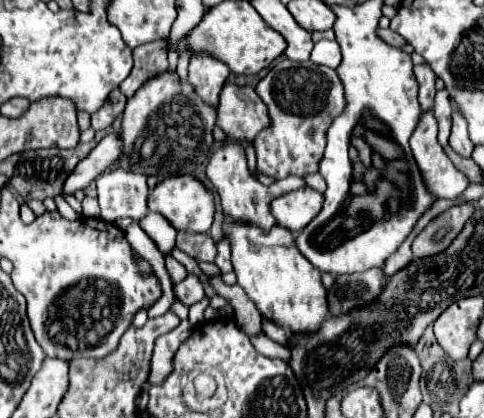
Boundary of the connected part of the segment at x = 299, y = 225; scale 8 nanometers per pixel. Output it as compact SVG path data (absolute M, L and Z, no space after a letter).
M299 188L271 202L271 214L277 224L291 230L293 234L301 232L323 208L323 194L311 188Z

